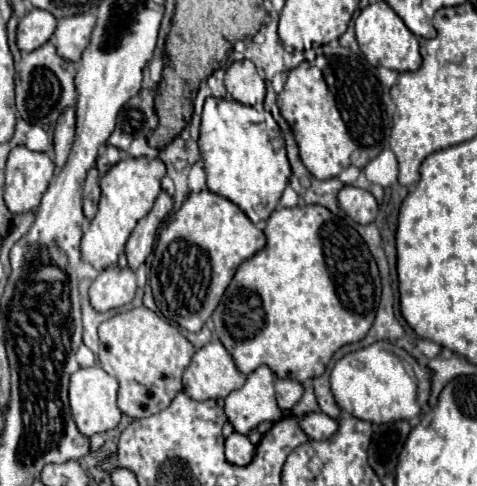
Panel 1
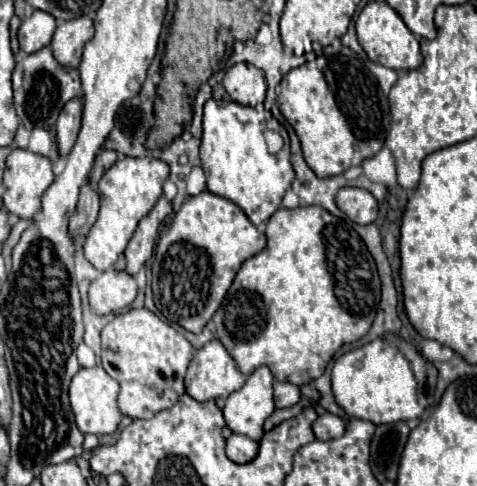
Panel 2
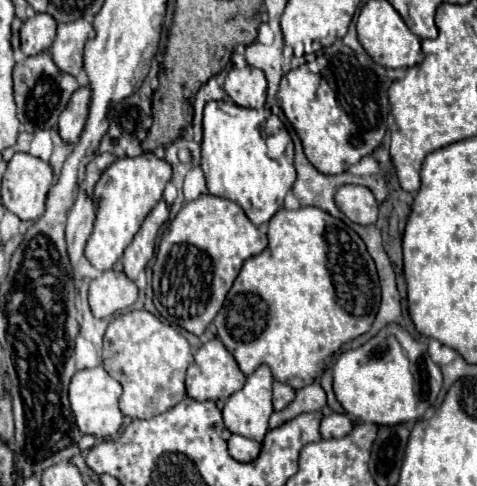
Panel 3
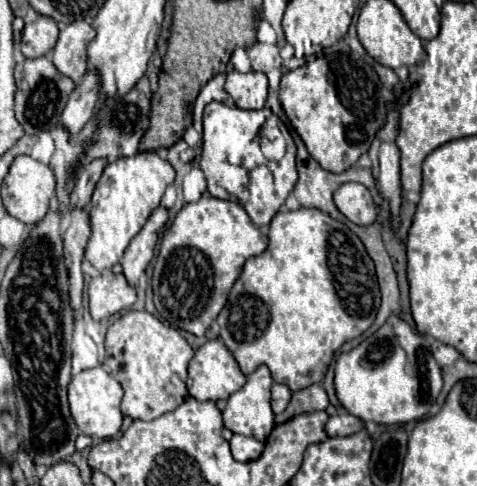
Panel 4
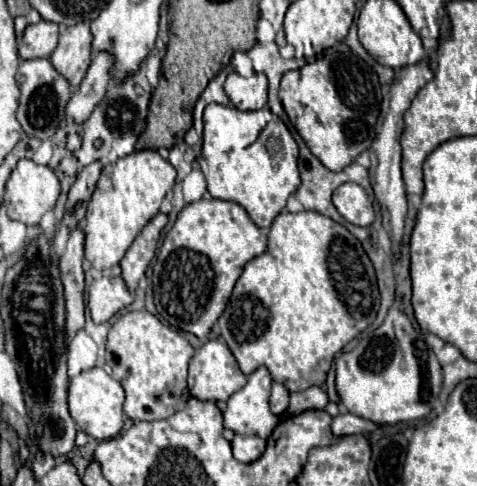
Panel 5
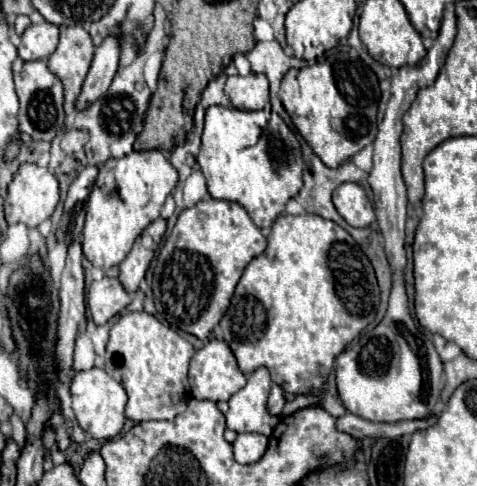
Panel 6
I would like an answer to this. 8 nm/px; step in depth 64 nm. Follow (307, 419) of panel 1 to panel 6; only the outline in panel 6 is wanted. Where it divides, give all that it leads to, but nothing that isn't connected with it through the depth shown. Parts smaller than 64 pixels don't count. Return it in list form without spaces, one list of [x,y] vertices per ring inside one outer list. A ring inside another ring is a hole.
[[[346,412],[344,416],[336,418],[336,428],[340,432],[346,432],[350,434],[352,438],[398,438],[398,436],[404,436],[404,434],[412,434],[416,430],[422,430],[422,428],[428,428],[430,424],[434,424],[434,416],[428,418],[428,420],[404,420],[404,422],[396,422],[396,424],[376,424],[376,422],[370,422],[370,420],[364,420],[356,414],[350,414]]]

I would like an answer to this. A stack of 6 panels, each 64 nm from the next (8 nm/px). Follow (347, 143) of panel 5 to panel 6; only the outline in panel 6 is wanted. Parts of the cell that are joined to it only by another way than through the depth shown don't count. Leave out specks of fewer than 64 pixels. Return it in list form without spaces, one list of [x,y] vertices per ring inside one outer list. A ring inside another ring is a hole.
[[[334,48],[326,52],[324,61],[300,70],[288,70],[280,86],[280,100],[296,130],[328,168],[338,168],[348,162],[376,138],[378,78],[360,58],[350,58],[348,50]]]

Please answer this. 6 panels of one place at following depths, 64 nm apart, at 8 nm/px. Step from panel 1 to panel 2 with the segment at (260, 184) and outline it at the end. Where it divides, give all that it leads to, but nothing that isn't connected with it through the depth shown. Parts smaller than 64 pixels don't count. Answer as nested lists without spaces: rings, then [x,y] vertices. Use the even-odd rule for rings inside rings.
[[[212,98],[204,104],[200,159],[208,190],[240,206],[254,226],[266,222],[280,208],[282,196],[294,180],[288,142],[278,154],[270,154],[266,148],[263,127],[271,118],[271,112],[263,108],[242,106],[232,100]]]

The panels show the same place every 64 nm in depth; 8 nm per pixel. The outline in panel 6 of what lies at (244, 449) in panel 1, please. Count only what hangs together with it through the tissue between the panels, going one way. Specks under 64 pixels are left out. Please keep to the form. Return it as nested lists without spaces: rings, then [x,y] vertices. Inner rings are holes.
[[[238,434],[232,446],[234,446],[234,458],[240,464],[252,464],[264,456],[268,448],[268,438],[260,434]]]

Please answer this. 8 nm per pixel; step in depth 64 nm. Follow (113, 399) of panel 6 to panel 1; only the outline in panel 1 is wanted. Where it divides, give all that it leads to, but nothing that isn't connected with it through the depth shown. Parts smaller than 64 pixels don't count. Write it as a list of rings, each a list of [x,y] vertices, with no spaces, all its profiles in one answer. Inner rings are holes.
[[[100,366],[80,368],[70,376],[70,408],[76,426],[84,436],[112,430],[120,422],[122,412],[116,406],[116,394],[118,394],[118,380],[108,372],[104,372]]]

